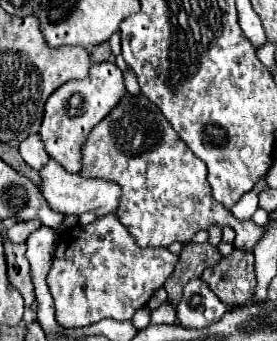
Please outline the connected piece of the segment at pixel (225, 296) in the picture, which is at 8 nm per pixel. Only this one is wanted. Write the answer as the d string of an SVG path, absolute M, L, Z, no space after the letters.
M234 249L232 255L220 259L214 267L208 267L202 273L202 281L224 305L234 307L250 301L256 287L252 251Z

